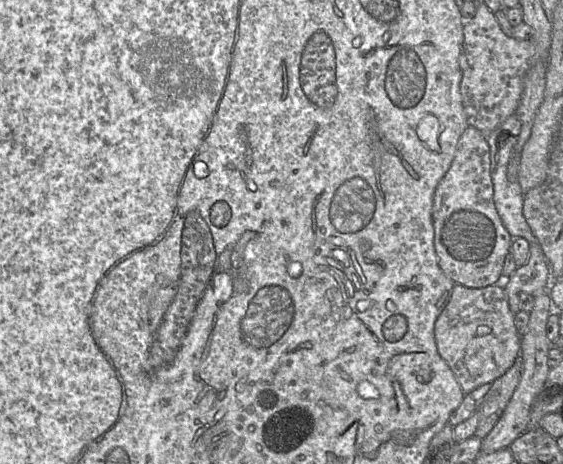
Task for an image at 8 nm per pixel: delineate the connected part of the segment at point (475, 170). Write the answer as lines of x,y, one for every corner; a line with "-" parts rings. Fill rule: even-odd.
472,126
461,135
452,164
435,190
432,219
438,263
454,283
482,288
505,280
502,268
513,238
494,204
487,135

